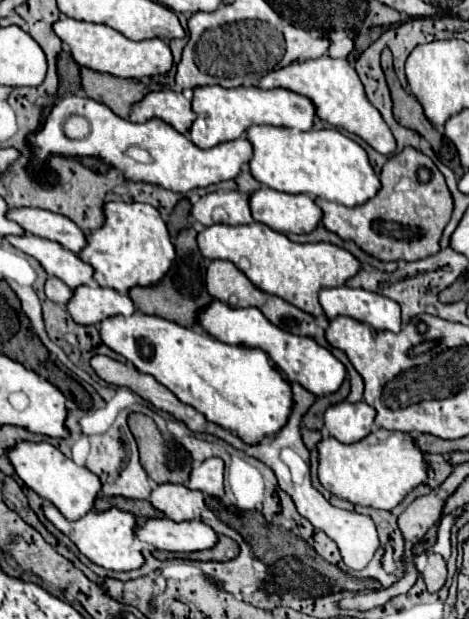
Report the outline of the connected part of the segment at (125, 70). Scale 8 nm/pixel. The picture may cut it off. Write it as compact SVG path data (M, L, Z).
M61 16L53 24L55 34L65 42L71 50L71 56L79 66L97 70L97 72L107 72L119 78L143 78L143 76L155 76L155 74L165 74L169 72L173 64L173 56L169 46L161 38L151 38L151 40L141 40L133 42L125 38L121 32L105 26L105 24L93 24L93 22L81 22L73 20L67 16Z

